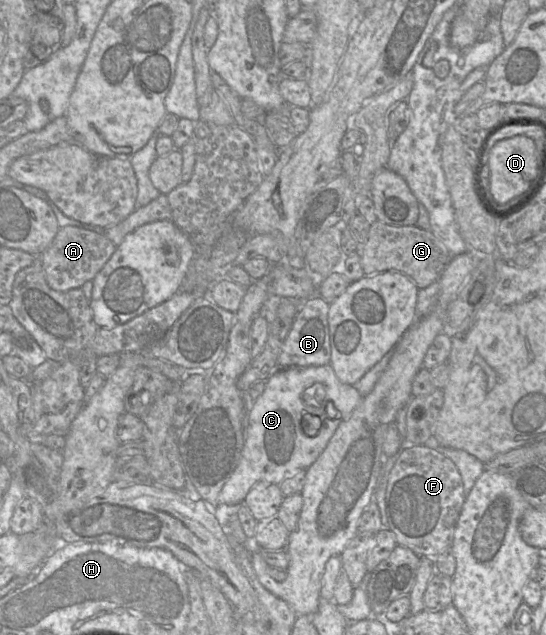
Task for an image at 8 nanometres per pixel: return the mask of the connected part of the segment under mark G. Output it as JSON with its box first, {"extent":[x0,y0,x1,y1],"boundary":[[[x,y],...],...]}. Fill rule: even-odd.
{"extent":[360,220,450,289],"boundary":[[[379,220],[370,226],[365,244],[360,244],[361,265],[365,275],[396,270],[409,277],[418,289],[436,282],[450,261],[444,243],[431,231],[413,226],[392,226]]]}

